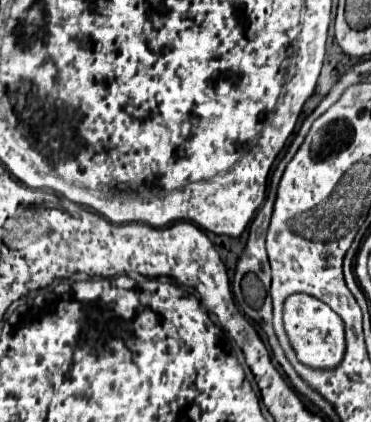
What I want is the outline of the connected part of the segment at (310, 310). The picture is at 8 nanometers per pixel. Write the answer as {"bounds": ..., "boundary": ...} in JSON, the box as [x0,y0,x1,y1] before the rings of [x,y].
{"bounds":[283,294,345,368],"boundary":[[[291,294],[285,300],[283,322],[287,336],[297,352],[297,358],[311,368],[331,368],[337,366],[343,358],[345,338],[343,338],[343,320],[323,302],[307,294]]]}

